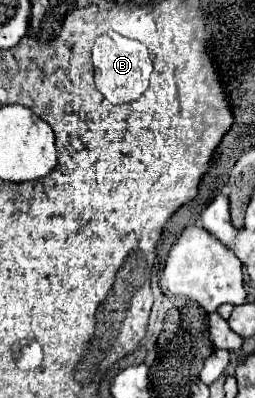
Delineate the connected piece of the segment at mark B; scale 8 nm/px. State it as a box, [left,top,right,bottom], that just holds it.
[93,37,153,105]

